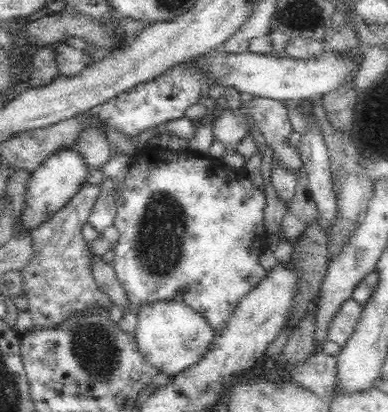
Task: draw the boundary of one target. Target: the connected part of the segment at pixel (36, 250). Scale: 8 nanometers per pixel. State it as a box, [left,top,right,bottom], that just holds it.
[19,184,113,330]

